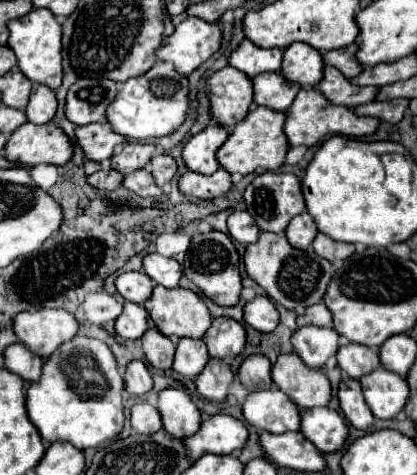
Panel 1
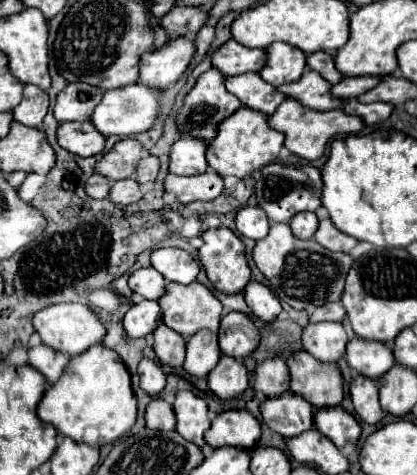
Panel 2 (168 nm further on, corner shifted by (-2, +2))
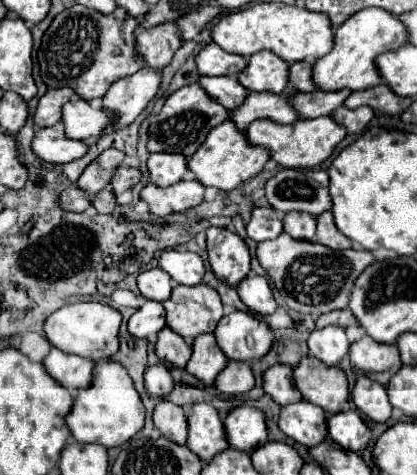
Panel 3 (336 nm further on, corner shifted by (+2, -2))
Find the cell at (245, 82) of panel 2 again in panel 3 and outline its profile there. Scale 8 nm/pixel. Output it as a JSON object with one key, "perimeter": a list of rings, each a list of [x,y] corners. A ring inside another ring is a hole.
{"perimeter":[[[201,76],[199,84],[207,90],[207,94],[213,100],[223,104],[227,110],[239,108],[239,104],[243,104],[243,96],[247,96],[247,90],[235,78],[227,78],[227,76],[219,76],[219,78]]]}

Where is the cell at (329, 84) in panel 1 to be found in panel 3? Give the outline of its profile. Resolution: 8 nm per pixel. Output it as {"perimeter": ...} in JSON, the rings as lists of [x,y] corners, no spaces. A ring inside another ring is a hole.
{"perimeter":[[[295,88],[281,92],[279,96],[275,96],[273,92],[249,92],[243,106],[233,110],[229,118],[241,130],[245,130],[257,118],[269,118],[279,124],[293,124],[295,120],[299,120],[299,116],[295,116],[295,108],[287,104],[287,96],[293,96],[293,94],[295,94]]]}

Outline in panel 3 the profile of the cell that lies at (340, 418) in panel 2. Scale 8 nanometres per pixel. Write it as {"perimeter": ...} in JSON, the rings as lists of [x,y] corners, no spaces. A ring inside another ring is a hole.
{"perimeter":[[[353,410],[339,412],[327,418],[327,432],[333,442],[337,442],[341,448],[359,452],[367,446],[371,438],[371,430],[365,426],[361,416]]]}

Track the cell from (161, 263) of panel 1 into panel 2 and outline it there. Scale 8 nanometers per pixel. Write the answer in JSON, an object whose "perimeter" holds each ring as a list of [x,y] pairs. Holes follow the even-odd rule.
{"perimeter":[[[159,248],[151,254],[151,264],[167,280],[179,284],[191,284],[199,274],[199,262],[181,248]]]}

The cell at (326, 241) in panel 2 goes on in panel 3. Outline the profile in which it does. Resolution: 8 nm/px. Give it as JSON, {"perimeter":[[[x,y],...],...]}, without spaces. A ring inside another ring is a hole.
{"perimeter":[[[323,212],[319,218],[317,218],[317,242],[319,244],[325,244],[333,250],[347,250],[347,248],[353,248],[353,242],[349,238],[345,238],[337,228],[335,228],[335,222],[333,222],[333,214],[331,212]]]}

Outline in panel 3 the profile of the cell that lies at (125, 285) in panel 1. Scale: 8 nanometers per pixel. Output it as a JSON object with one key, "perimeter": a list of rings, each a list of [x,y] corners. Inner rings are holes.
{"perimeter":[[[151,268],[141,272],[137,276],[137,286],[145,298],[155,302],[165,302],[173,290],[171,278],[161,268]]]}

